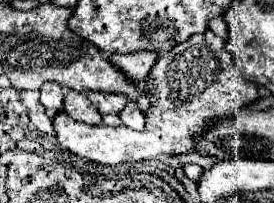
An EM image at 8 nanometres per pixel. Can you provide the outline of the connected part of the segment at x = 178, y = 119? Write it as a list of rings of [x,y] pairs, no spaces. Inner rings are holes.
[[[210,29],[200,35],[192,35],[188,41],[162,53],[148,75],[148,89],[156,107],[146,109],[146,131],[140,133],[128,127],[106,125],[90,127],[60,111],[52,119],[58,143],[70,153],[102,165],[162,159],[170,153],[190,153],[194,151],[194,137],[198,137],[210,121],[232,115],[236,109],[242,109],[248,101],[258,97],[256,85],[244,79],[234,57],[226,51],[224,39],[214,35]]]

